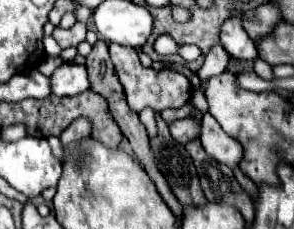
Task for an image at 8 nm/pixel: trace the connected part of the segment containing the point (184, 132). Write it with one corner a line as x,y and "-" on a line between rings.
187,117
187,119
177,119
177,121
173,121
171,125
169,125
169,131
171,131
171,135
173,135
173,139
177,141
177,143
189,143
191,139
195,139
197,135
199,135
199,131
201,131
201,125
193,119
193,117

